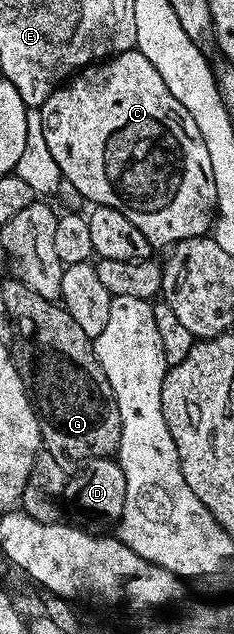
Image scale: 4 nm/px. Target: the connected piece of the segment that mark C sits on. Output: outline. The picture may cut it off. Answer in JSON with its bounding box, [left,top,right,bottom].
[38,49,217,249]

